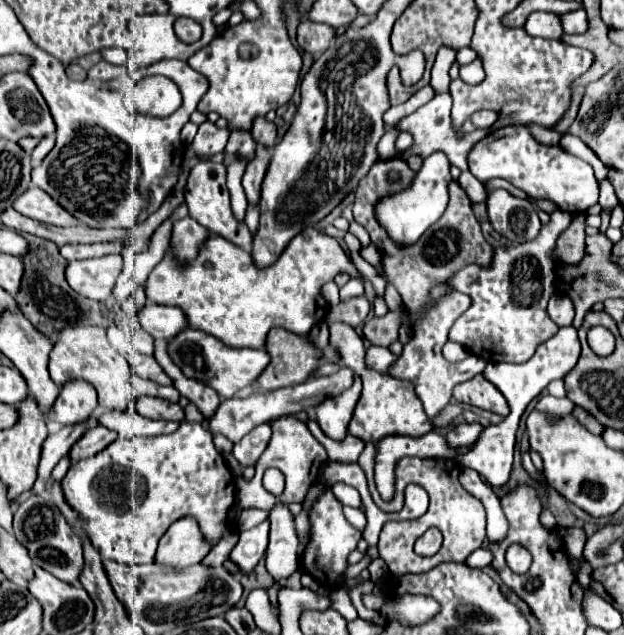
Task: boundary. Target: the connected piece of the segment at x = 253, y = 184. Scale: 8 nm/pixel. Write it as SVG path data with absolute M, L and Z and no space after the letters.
M257 145L253 159L247 163L245 175L243 175L243 187L249 203L259 203L259 191L261 191L261 181L265 177L267 165L271 159L271 149L265 145Z

